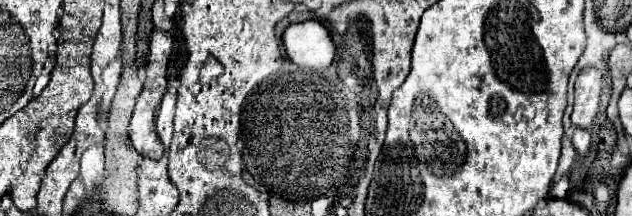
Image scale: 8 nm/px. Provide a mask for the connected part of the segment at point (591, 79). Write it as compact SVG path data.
M582 68L576 78L576 100L572 112L572 124L578 128L590 128L598 110L602 88L602 74L596 68Z

